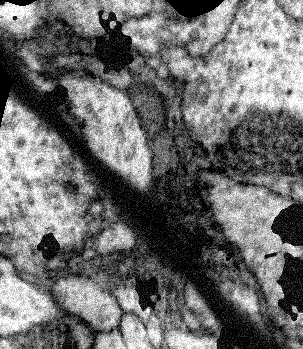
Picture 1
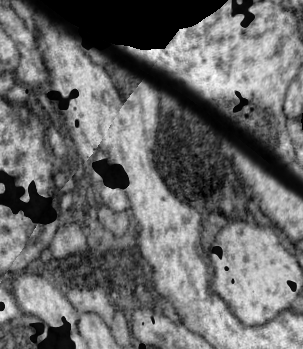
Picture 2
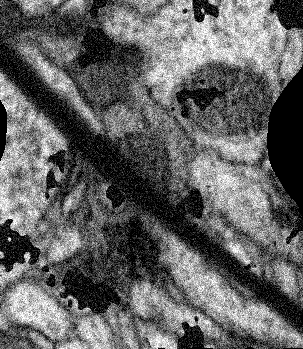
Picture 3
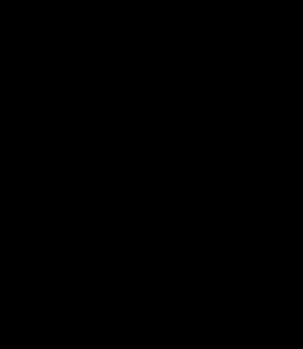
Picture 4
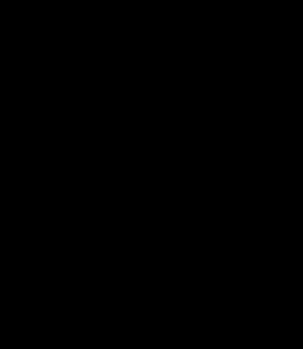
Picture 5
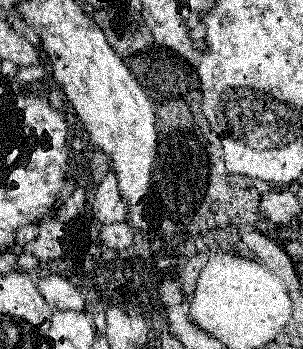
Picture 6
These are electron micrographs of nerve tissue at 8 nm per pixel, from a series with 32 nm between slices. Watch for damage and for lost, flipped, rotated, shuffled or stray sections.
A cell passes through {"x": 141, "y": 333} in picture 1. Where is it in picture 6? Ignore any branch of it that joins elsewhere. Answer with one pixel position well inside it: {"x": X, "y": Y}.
{"x": 79, "y": 328}

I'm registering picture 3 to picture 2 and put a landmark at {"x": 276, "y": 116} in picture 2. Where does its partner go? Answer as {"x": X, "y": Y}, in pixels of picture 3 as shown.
{"x": 271, "y": 82}

